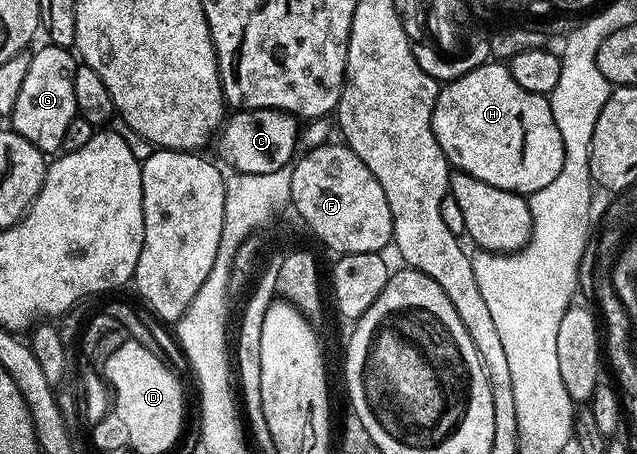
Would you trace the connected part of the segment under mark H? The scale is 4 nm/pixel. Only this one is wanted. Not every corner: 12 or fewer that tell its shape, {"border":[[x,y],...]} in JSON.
{"border":[[482,62],[447,81],[432,129],[453,169],[498,190],[564,165],[548,96]]}

